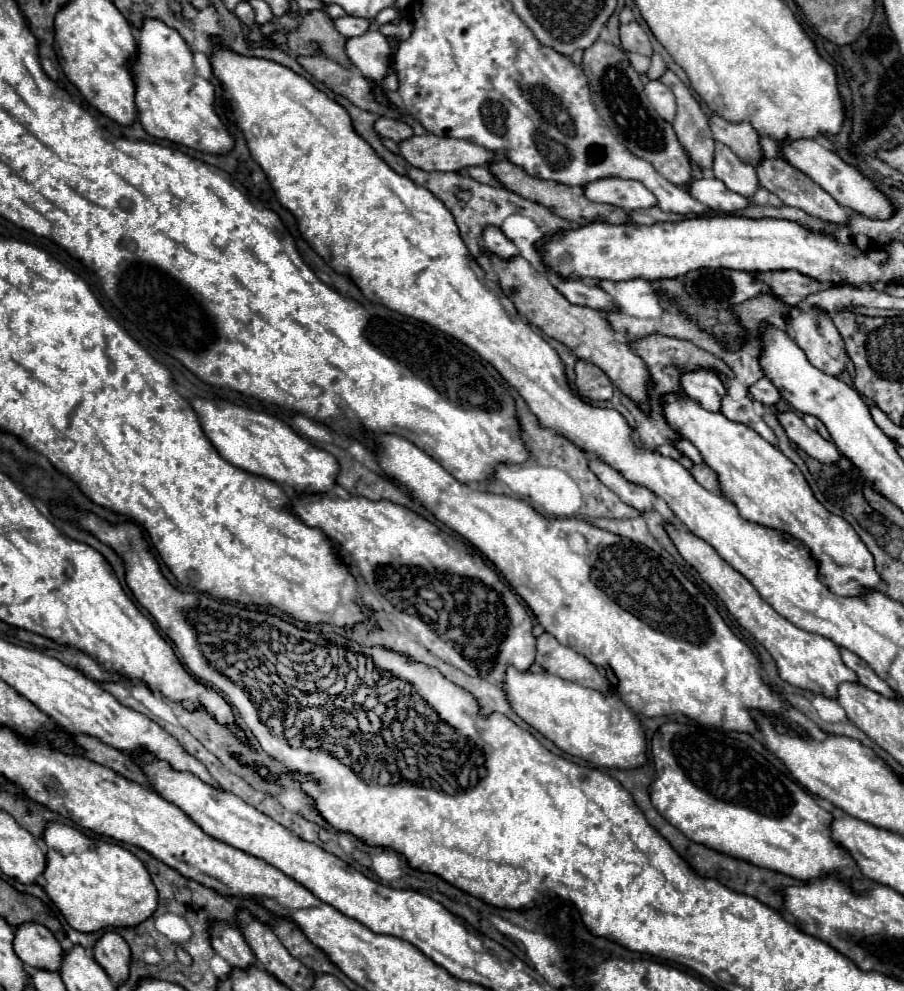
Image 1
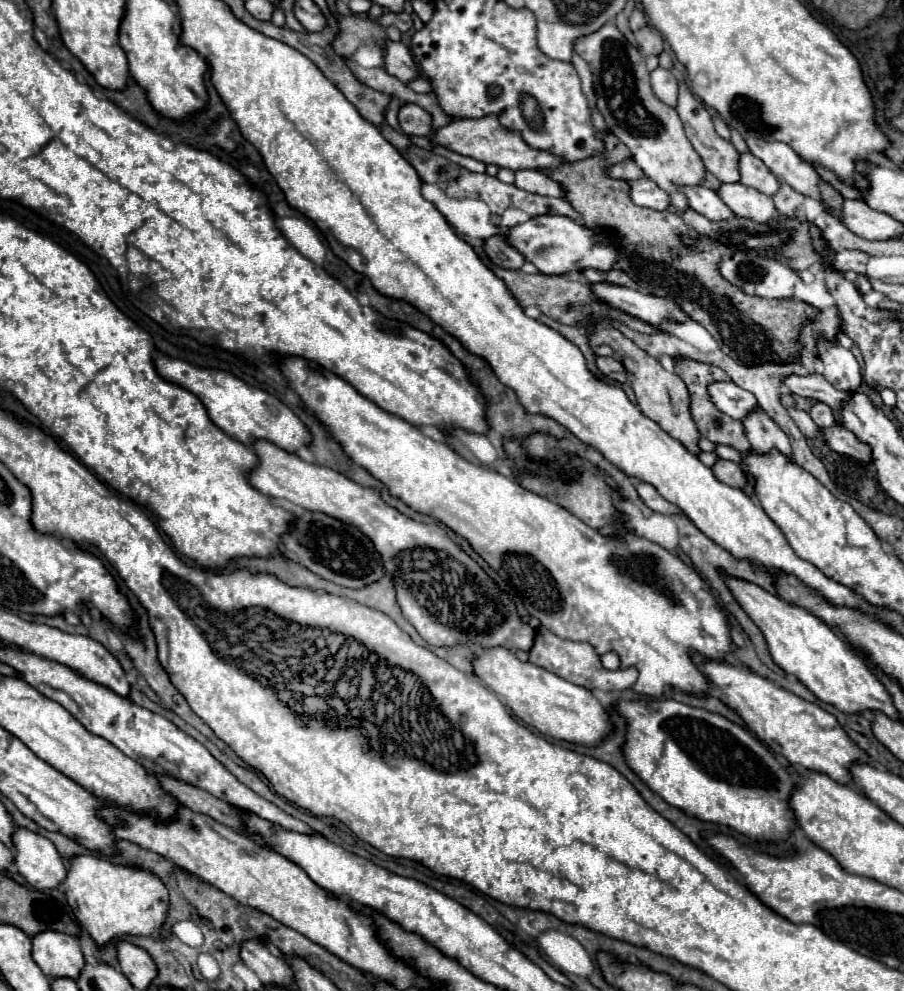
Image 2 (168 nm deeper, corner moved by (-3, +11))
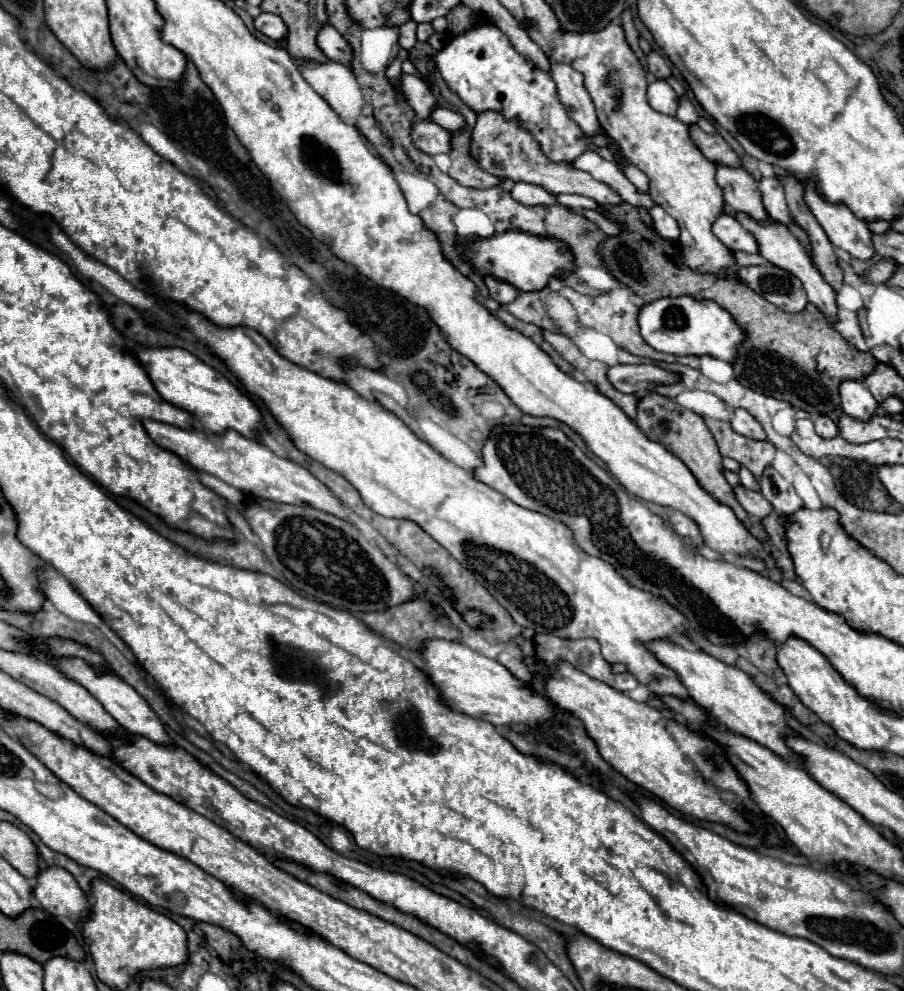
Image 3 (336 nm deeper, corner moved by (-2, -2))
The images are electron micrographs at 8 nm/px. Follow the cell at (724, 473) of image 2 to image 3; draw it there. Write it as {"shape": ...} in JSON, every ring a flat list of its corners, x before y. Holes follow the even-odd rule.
{"shape":[[739,486,735,488,735,496,739,504,747,510,747,514,751,514,757,520,767,518,773,512,773,506,769,504,769,500,765,500,765,496,761,496,761,492,753,492,745,486]]}

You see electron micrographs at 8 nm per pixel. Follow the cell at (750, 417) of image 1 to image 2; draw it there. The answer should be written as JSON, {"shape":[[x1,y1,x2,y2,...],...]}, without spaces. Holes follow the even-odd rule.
{"shape":[[756,407,754,411,750,411,750,415,742,419,742,423,746,423,746,437,750,439,750,445,754,447,754,451,766,453,774,447,788,457,792,455,786,433,762,411,762,407]]}

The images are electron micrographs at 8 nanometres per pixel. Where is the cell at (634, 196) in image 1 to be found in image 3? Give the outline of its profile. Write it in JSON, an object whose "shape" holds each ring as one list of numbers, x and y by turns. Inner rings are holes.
{"shape":[[655,206,649,210,651,218,653,218,653,228,657,230,657,234,665,240,679,240,679,226,675,222,675,218,671,218,661,206]]}

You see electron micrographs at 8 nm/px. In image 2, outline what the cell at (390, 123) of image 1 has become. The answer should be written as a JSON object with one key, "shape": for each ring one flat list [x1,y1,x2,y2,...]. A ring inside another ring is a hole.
{"shape":[[402,105,398,111,400,127,406,135,430,135,430,115,418,105]]}

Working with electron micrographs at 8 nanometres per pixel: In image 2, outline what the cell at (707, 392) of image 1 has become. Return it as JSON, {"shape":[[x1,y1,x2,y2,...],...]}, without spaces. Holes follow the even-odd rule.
{"shape":[[714,381,708,387,710,399,714,399,714,407,732,419,742,419,756,407,756,399,750,391,744,391,732,381]]}

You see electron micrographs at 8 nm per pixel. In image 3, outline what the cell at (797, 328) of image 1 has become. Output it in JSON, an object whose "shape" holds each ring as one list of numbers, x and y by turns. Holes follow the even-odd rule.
{"shape":[[845,380,839,392,841,392,841,408,847,416,853,416,855,420,871,420,871,416,875,416,879,402,865,388,863,382]]}

